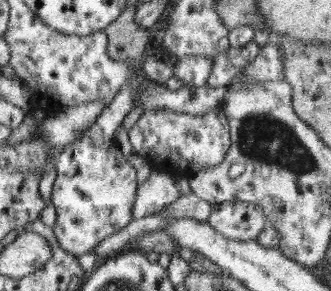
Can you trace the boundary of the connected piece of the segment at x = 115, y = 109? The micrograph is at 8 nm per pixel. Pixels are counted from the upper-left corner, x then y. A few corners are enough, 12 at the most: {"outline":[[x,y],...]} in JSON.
{"outline":[[124,85],[54,158],[60,247],[94,251],[130,221],[136,169],[114,143]]}

